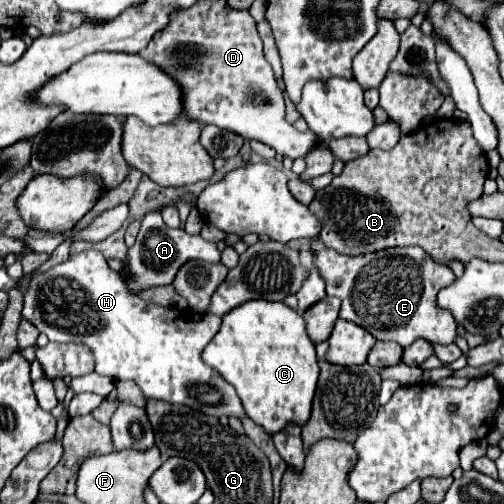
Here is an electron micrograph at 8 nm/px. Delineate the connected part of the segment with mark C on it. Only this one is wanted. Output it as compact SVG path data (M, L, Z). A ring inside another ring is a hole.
M246 301L244 305L238 305L236 309L228 311L222 317L222 325L218 333L212 337L212 341L206 345L202 351L202 361L216 369L230 385L236 389L238 397L242 399L242 405L246 409L246 415L262 425L266 433L276 433L284 429L290 421L304 425L310 417L310 407L318 383L318 359L316 359L316 349L314 343L306 335L304 319L302 315L284 305L282 301Z

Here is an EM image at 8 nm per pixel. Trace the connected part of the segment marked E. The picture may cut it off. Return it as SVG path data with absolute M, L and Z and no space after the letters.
M318 237L310 245L316 249L316 263L320 265L320 273L326 279L326 293L334 295L342 301L340 307L340 317L346 321L352 321L366 331L370 331L378 341L396 341L400 347L412 345L416 339L428 339L434 345L436 343L452 343L456 339L456 319L450 311L444 311L438 307L436 295L440 289L452 285L456 281L456 275L452 269L444 263L436 263L424 249L420 247L394 247L394 249L384 249L376 253L366 253L358 257L348 257L340 255L332 249L324 249L320 245Z

